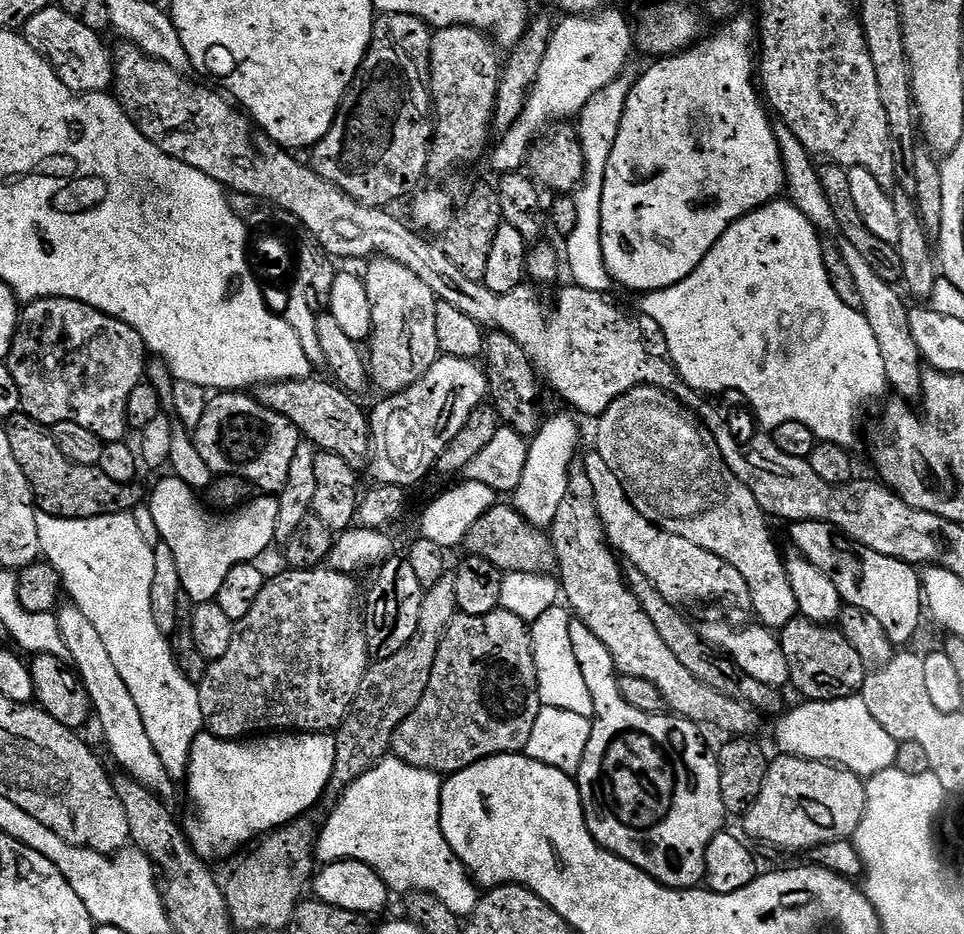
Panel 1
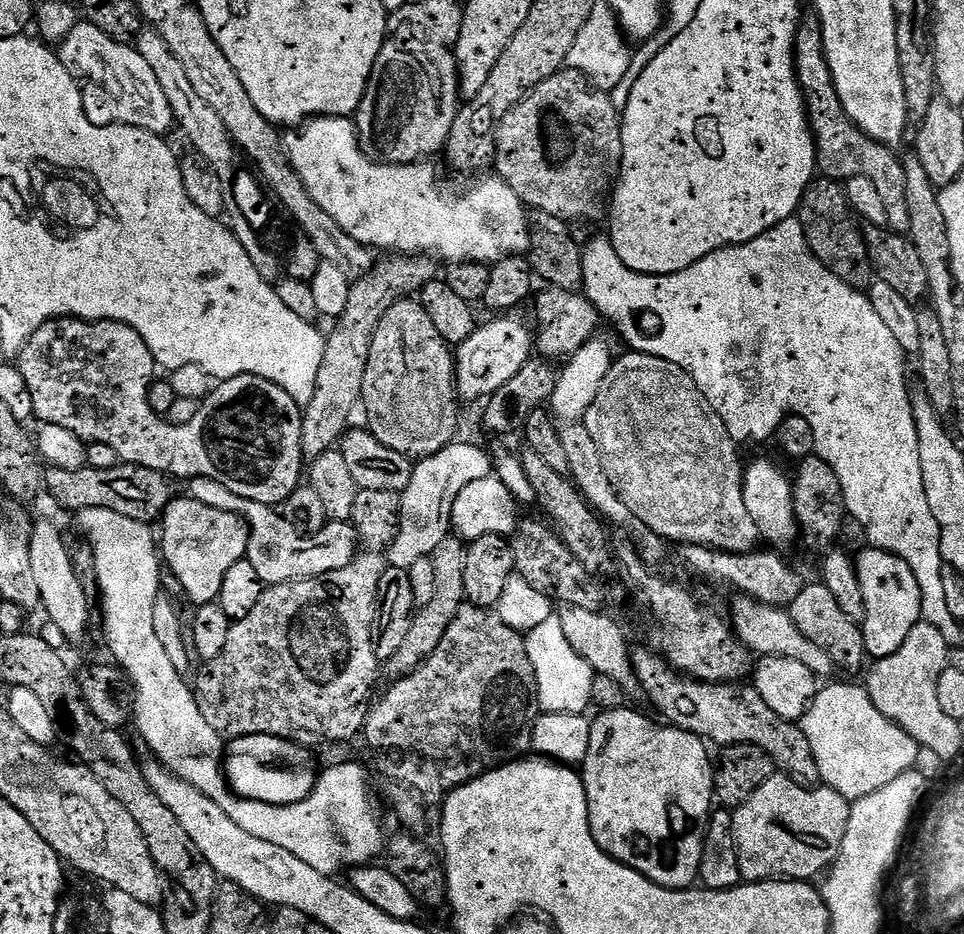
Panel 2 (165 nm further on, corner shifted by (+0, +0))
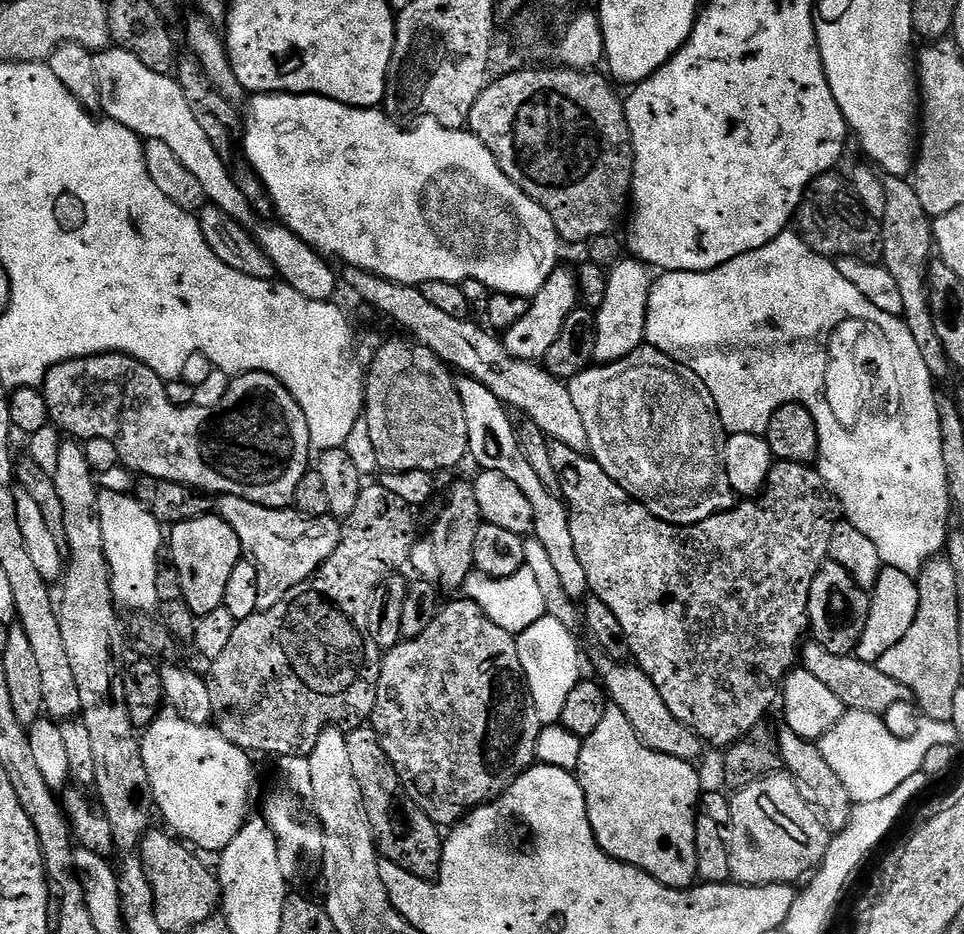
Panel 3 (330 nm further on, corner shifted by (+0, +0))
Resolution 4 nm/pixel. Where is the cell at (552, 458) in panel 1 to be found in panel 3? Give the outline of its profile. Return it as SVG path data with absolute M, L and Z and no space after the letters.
M625 258L615 264L607 273L608 281L604 284L604 297L596 313L596 341L594 342L595 363L611 364L629 356L635 348L645 343L646 314L650 302L650 290L654 283L653 273L647 264L635 258Z

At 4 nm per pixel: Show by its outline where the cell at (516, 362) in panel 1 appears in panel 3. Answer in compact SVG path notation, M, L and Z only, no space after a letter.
M552 440L549 443L550 466L560 479L560 492L562 499L568 506L570 518L570 535L574 538L574 551L586 569L586 582L588 591L597 596L618 618L618 623L626 633L626 642L632 651L631 659L639 668L658 686L658 694L662 694L662 702L670 706L670 714L678 718L678 722L685 724L687 728L693 728L700 735L705 745L712 744L719 750L727 749L728 745L736 744L745 736L761 727L764 715L772 708L772 703L777 703L782 692L782 685L788 673L797 667L798 657L802 652L802 641L805 639L808 627L808 599L810 598L810 586L814 582L814 574L829 559L830 538L834 526L838 523L838 501L828 489L828 483L822 478L822 474L812 464L799 464L798 462L786 462L776 460L773 463L768 483L763 492L755 497L754 502L740 502L735 508L714 514L697 524L668 524L665 520L659 520L646 506L642 506L598 466L591 455L570 450L562 442Z

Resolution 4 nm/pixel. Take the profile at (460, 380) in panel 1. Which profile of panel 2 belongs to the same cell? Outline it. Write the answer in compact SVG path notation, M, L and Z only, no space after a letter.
M492 318L489 324L481 323L454 352L456 366L456 394L461 401L487 398L502 390L522 366L534 356L534 332L520 320Z

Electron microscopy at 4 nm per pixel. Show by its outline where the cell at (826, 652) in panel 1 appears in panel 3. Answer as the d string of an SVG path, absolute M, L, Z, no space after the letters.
M826 562L814 574L808 599L808 627L815 643L826 646L830 654L850 656L855 653L858 642L866 630L866 618L872 609L872 597L869 589L858 586L842 566Z

